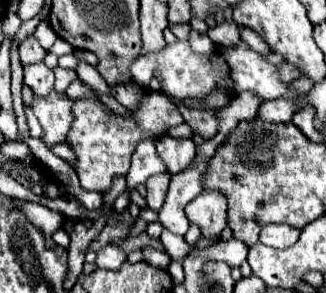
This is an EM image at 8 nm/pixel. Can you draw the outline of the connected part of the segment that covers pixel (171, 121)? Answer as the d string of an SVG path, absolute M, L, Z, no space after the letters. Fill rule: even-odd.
M146 91L140 109L132 119L120 115L108 115L94 99L74 101L74 123L68 133L68 143L78 157L76 173L84 191L106 191L116 175L126 175L130 169L130 157L140 139L150 139L166 133L184 122L177 106L160 91Z

